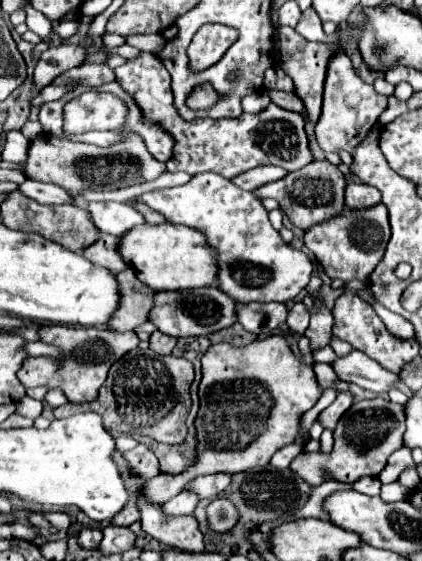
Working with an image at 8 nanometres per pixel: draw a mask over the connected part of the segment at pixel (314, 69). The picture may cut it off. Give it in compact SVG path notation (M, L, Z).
M287 26L277 28L275 40L277 40L275 48L279 54L279 64L285 70L285 74L291 76L291 80L295 82L295 92L297 92L297 96L301 96L301 102L305 104L305 118L315 124L321 114L321 94L323 94L323 80L325 80L327 62L333 56L335 46L309 42L303 36L299 36L293 28L287 28Z

